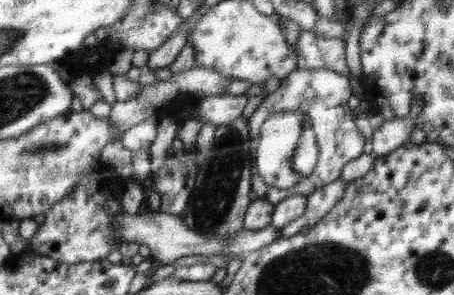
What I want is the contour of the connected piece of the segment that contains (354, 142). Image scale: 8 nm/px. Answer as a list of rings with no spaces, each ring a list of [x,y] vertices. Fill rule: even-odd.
[[[296,69],[285,78],[273,93],[268,94],[247,119],[251,150],[255,151],[259,144],[260,128],[264,121],[273,113],[283,111],[301,111],[308,116],[312,124],[315,138],[319,147],[317,164],[314,171],[300,183],[288,189],[276,189],[262,181],[255,167],[251,169],[251,186],[258,200],[266,200],[276,206],[283,199],[294,195],[306,195],[322,189],[324,185],[339,178],[346,163],[356,159],[363,152],[364,136],[356,127],[354,112],[348,106],[348,99],[352,97],[349,77],[331,69]]]

